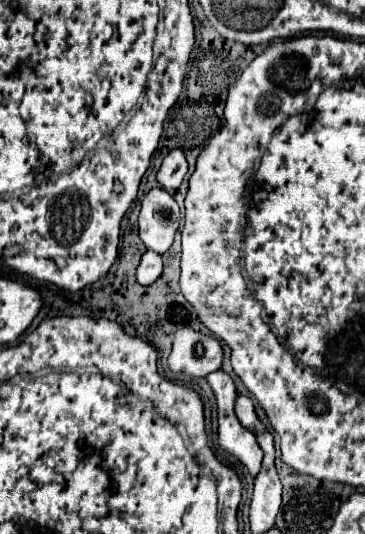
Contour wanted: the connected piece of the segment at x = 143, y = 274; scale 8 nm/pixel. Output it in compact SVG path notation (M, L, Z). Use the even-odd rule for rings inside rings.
M145 251L141 257L141 263L137 267L137 283L143 287L151 285L153 281L159 279L161 269L163 269L163 259L153 251Z

